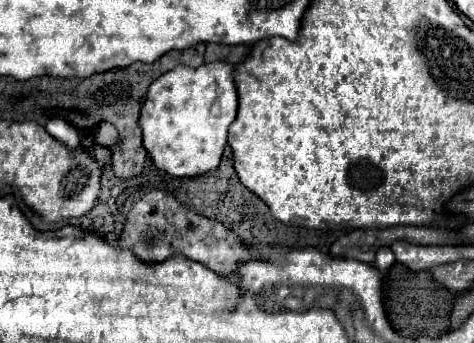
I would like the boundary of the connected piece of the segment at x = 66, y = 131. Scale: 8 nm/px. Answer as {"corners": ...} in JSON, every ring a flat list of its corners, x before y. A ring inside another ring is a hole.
{"corners":[[61,124,61,128,47,128,47,132,49,132,51,136,55,136,61,144,65,144,65,146,71,148,71,150,77,150,77,148,87,150,85,146,81,146,81,138,79,138,77,130,75,130,71,124]]}

